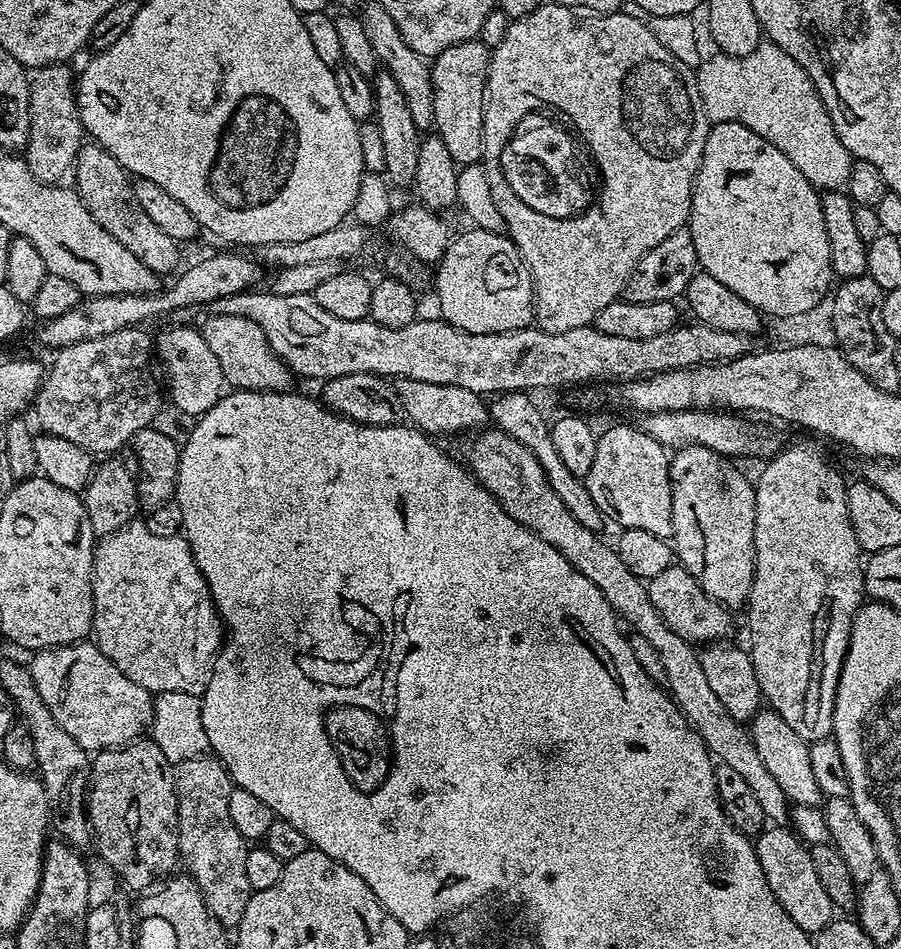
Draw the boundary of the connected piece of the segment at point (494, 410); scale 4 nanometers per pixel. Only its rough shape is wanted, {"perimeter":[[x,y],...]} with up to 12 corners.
{"perimeter":[[527,393],[499,395],[493,423],[538,458],[566,510],[591,532],[606,524],[583,479],[555,452]]}

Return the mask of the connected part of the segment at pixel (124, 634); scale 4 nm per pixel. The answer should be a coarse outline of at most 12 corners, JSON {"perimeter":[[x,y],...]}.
{"perimeter":[[183,535],[97,543],[92,631],[147,692],[203,693],[226,632]]}

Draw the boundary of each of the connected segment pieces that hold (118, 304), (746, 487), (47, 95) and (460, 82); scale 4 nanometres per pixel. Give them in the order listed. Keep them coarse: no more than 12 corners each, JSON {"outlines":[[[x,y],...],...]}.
{"outlines":[[[218,252],[151,296],[90,296],[43,321],[59,350],[259,285],[251,255]],[[713,448],[671,453],[674,556],[743,609],[756,490]],[[67,63],[31,73],[30,174],[59,185],[86,140]],[[490,50],[431,61],[435,135],[458,166],[484,158]]]}

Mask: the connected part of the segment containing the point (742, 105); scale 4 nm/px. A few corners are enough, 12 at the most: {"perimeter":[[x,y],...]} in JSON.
{"perimeter":[[771,42],[695,69],[712,124],[778,146],[817,190],[854,157],[811,78]]}

